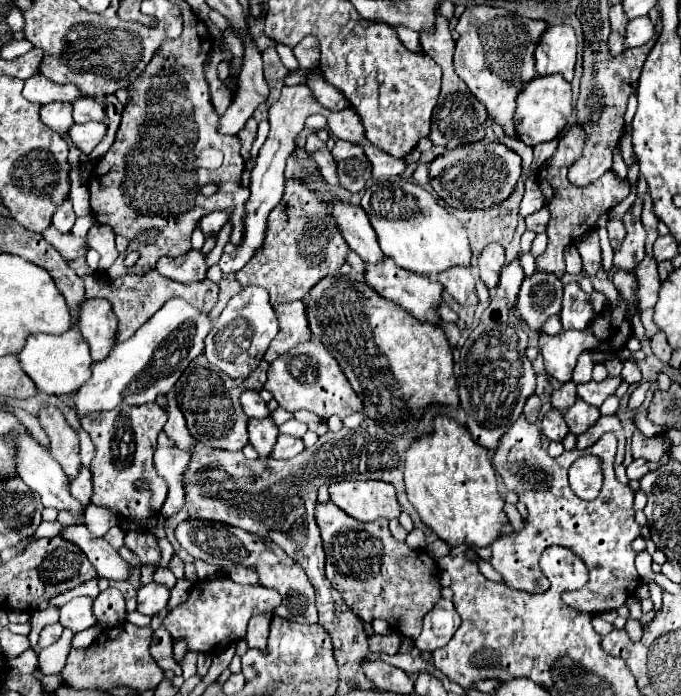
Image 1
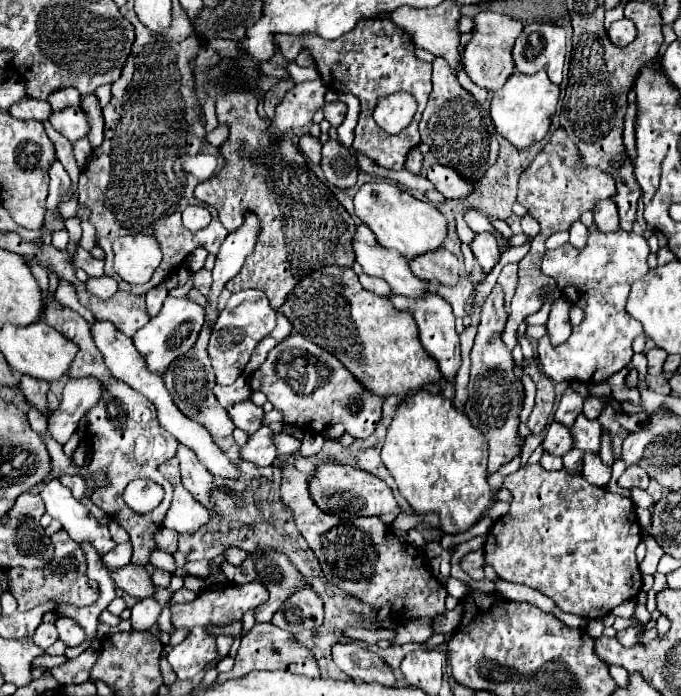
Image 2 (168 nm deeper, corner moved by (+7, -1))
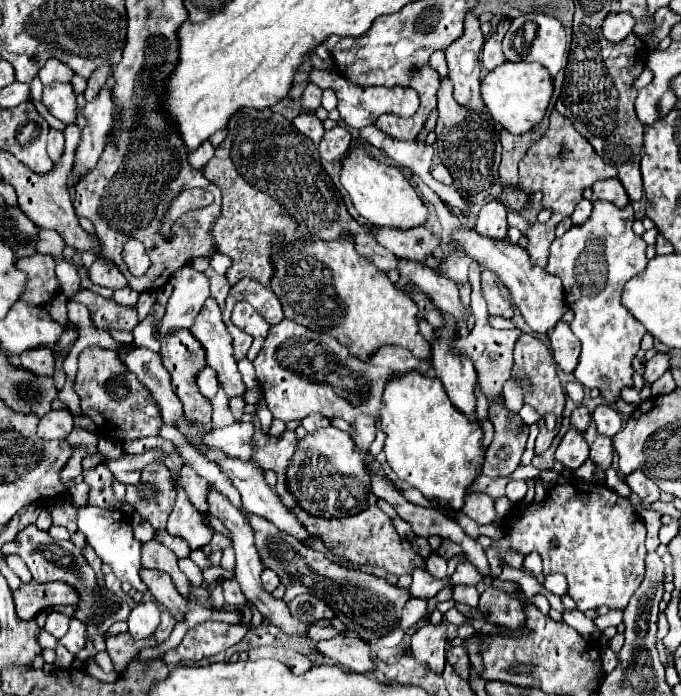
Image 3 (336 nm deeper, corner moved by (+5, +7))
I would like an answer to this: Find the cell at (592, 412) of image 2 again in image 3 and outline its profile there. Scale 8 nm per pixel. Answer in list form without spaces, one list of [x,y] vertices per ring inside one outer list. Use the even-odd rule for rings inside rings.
[[[609,404],[597,406],[595,412],[593,412],[593,420],[595,420],[599,432],[603,432],[611,438],[621,430],[621,414]]]

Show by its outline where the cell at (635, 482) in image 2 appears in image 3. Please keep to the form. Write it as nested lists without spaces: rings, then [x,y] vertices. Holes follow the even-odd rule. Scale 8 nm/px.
[[[635,470],[635,472],[627,474],[625,482],[631,488],[631,492],[635,492],[643,498],[645,504],[651,504],[651,502],[659,500],[659,486],[647,474],[643,474],[641,470]]]

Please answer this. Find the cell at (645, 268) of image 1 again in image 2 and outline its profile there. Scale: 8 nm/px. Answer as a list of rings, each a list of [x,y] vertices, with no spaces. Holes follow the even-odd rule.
[[[595,224],[589,226],[585,248],[573,248],[567,242],[561,248],[545,252],[541,272],[557,282],[565,298],[581,298],[581,310],[585,314],[583,322],[573,328],[569,340],[559,348],[553,348],[547,336],[539,340],[539,364],[547,378],[553,382],[605,382],[631,362],[633,338],[643,334],[643,328],[641,322],[627,314],[625,304],[631,284],[649,272],[647,256],[649,246],[643,236],[621,228],[605,234]]]

